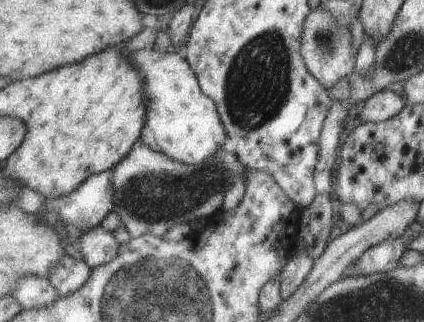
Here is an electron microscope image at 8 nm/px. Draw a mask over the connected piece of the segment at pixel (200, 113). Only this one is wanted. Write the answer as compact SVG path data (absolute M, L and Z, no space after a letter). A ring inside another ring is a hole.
M142 49L131 52L129 59L145 76L145 95L149 103L148 119L140 143L188 165L205 162L217 154L229 135L217 103L202 91L197 72L188 63L184 52Z

